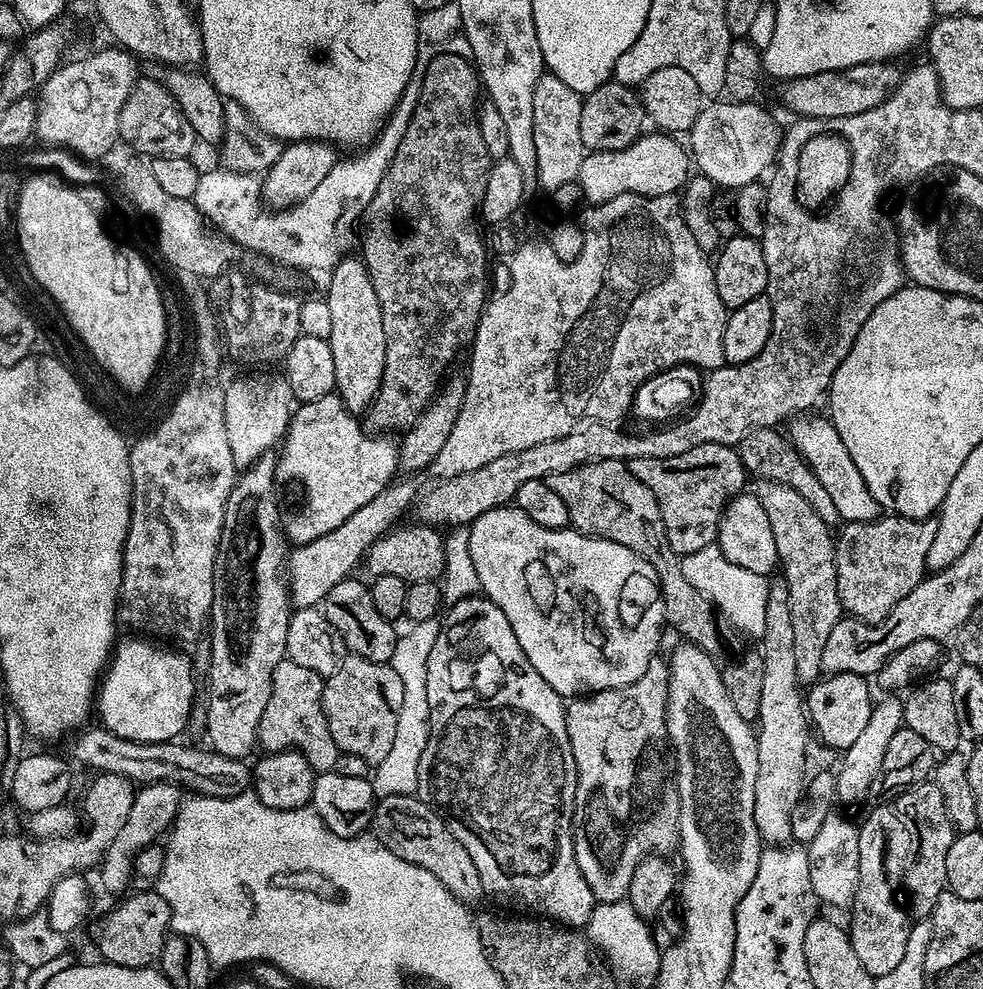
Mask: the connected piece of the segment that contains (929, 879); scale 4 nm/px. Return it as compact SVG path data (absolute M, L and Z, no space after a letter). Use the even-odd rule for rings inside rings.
M934 782L915 784L911 795L924 796L924 820L915 821L914 832L918 837L916 859L908 866L902 877L902 888L908 891L907 907L916 918L931 917L938 898L946 891L946 854L957 838L957 830L952 824L950 814L946 810L946 802L942 790Z

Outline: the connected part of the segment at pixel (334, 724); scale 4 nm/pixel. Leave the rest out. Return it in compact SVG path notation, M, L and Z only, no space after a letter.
M345 655L338 670L324 680L322 706L330 726L330 736L340 747L341 753L345 757L357 756L362 763L375 766L382 762L382 758L386 758L394 742L394 730L398 730L398 714L402 710L402 678L394 674L391 663L379 664L361 656Z

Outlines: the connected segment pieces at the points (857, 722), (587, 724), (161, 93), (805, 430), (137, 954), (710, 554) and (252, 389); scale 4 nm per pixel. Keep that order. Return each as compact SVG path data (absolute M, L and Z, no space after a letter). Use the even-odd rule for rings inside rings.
M833 672L811 685L806 692L806 711L819 743L827 748L843 750L854 742L870 722L874 695L868 689L869 681L853 672Z
M658 654L650 662L646 674L638 678L630 686L611 688L585 694L573 699L567 705L564 717L566 718L566 734L570 734L570 750L574 754L576 763L576 809L572 819L572 837L574 838L574 852L578 868L590 886L592 895L602 904L613 904L616 900L624 900L628 894L631 876L635 868L648 856L653 854L675 853L680 847L680 799L674 779L674 768L670 763L670 745L668 742L668 662L663 655Z
M151 78L141 79L136 89L126 98L120 115L120 140L128 143L136 152L145 152L145 157L186 156L191 157L192 147L198 144L194 126L190 126L182 106L174 99L164 85Z
M796 414L787 421L786 436L793 448L800 453L801 458L814 470L818 482L830 494L834 502L834 510L838 510L841 521L866 522L875 520L881 515L880 503L870 494L870 486L854 466L854 458L850 458L850 450L842 446L842 438L838 438L838 430L832 425L827 415L812 416L816 414Z
M155 889L138 892L108 911L98 928L98 948L107 963L130 969L153 967L171 931L169 903Z
M715 543L695 551L694 554L681 557L680 564L686 580L712 601L723 621L725 619L738 631L752 638L759 638L765 632L766 599L769 594L767 577L730 562ZM702 562L706 575L702 574Z
M279 373L240 378L228 388L225 387L223 393L223 414L231 454L234 455L237 469L246 470L269 453L275 442L277 445L283 439L284 433L288 431L296 399L288 380Z

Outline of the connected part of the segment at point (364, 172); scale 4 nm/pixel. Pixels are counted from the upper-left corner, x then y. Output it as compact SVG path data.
M410 86L402 94L402 98L394 106L394 110L389 114L384 125L380 127L380 132L366 150L359 154L354 154L350 160L344 158L337 159L334 170L326 174L311 194L306 194L302 202L298 202L293 208L283 210L273 210L266 203L262 195L262 184L253 173L250 172L230 172L223 166L217 166L213 172L201 171L198 190L194 197L197 210L204 215L208 223L218 232L223 232L229 236L235 244L239 244L241 249L257 252L260 256L270 256L274 260L285 264L288 268L297 268L300 272L324 272L331 273L332 269L339 266L340 261L349 255L348 252L357 247L358 244L358 224L356 219L363 217L368 211L370 202L374 194L378 194L378 186L382 186L382 178L386 178L386 170L390 170L390 162L394 162L394 154L398 154L398 146L402 143L402 137L406 134L406 129L410 126L414 106L418 106L420 97L419 87Z

